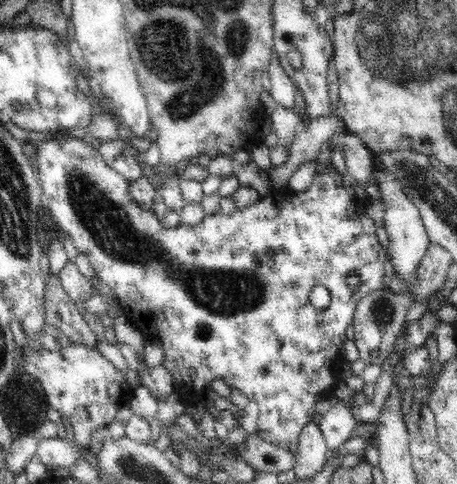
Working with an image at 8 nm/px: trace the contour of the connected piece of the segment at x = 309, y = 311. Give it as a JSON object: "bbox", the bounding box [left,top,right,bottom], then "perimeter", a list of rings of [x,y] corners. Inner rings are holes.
{"bbox":[36,138,392,455],"perimeter":[[[49,138],[49,140],[39,140],[37,142],[36,176],[39,181],[41,180],[42,188],[45,196],[47,196],[48,208],[51,210],[51,216],[57,222],[57,226],[75,240],[75,246],[79,253],[82,252],[87,255],[98,278],[115,292],[123,312],[137,328],[141,329],[147,342],[151,339],[157,339],[163,344],[162,366],[172,374],[174,390],[179,394],[184,404],[198,407],[206,405],[206,393],[210,389],[212,390],[211,384],[220,378],[227,386],[241,390],[245,396],[249,397],[249,400],[257,403],[257,407],[259,407],[257,428],[259,438],[295,455],[303,426],[313,422],[311,418],[316,416],[313,410],[315,400],[318,396],[323,396],[327,390],[331,390],[331,386],[335,384],[333,368],[335,368],[335,362],[339,358],[339,348],[343,346],[343,342],[347,341],[345,329],[352,323],[357,303],[369,292],[381,290],[383,286],[389,286],[392,281],[392,262],[391,259],[387,259],[387,255],[383,252],[383,247],[375,235],[377,230],[375,221],[366,215],[366,207],[347,193],[345,184],[343,184],[343,176],[334,167],[329,172],[315,176],[315,180],[312,180],[311,186],[307,190],[293,194],[289,208],[287,208],[285,198],[281,196],[281,190],[271,188],[265,198],[259,198],[259,202],[245,203],[230,216],[217,212],[213,215],[205,215],[197,226],[179,225],[173,229],[165,228],[163,222],[157,218],[157,214],[152,209],[137,205],[135,199],[129,195],[130,184],[115,169],[103,162],[103,158],[95,150],[95,146],[91,148],[91,146],[87,146],[87,143],[83,144],[81,139]],[[353,272],[359,276],[359,286],[356,291],[353,291],[347,283],[347,276]],[[319,284],[329,290],[331,297],[329,306],[322,310],[315,308],[309,301],[311,288]]]}

